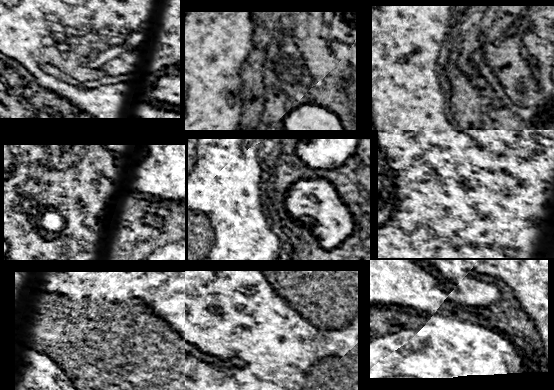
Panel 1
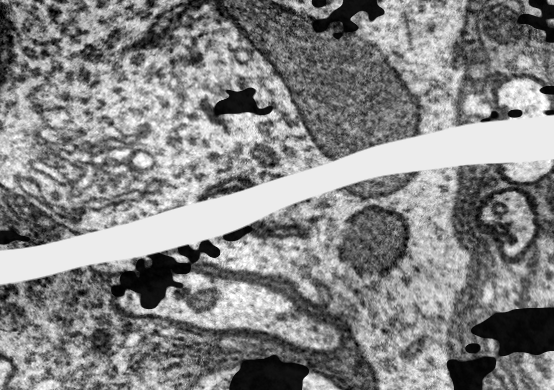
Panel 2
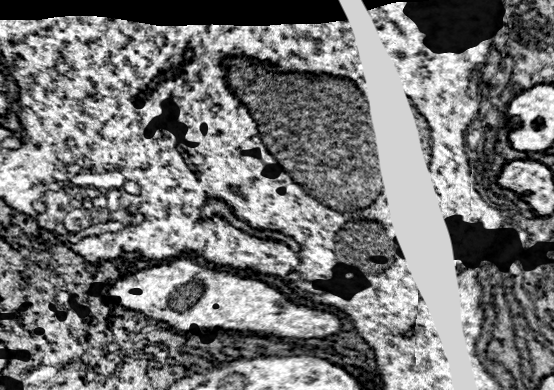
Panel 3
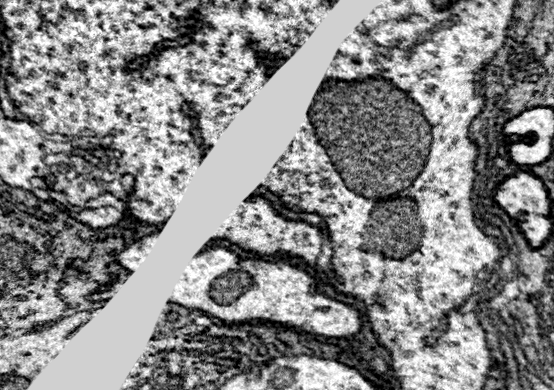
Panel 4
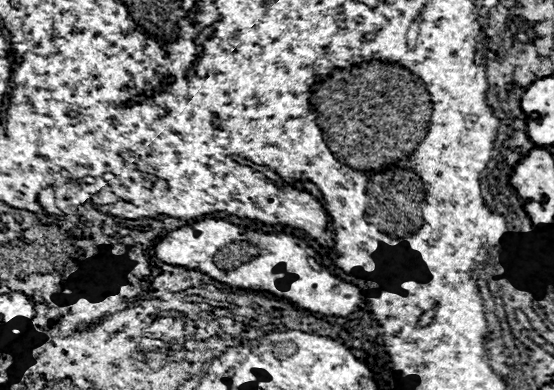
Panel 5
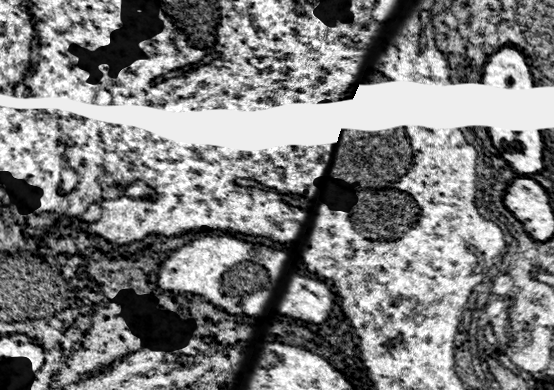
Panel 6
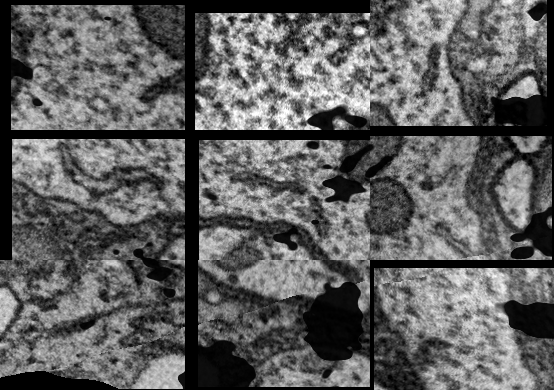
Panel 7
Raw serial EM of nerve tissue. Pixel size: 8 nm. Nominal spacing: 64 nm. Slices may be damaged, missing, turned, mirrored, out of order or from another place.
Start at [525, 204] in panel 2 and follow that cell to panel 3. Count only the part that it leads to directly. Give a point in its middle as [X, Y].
[528, 179]

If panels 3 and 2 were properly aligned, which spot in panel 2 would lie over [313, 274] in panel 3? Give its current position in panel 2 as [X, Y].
[322, 264]

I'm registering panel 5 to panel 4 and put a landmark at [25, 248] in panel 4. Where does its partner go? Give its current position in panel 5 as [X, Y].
[50, 241]

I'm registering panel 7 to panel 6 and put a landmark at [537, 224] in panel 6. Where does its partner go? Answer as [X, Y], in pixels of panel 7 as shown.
[513, 216]

